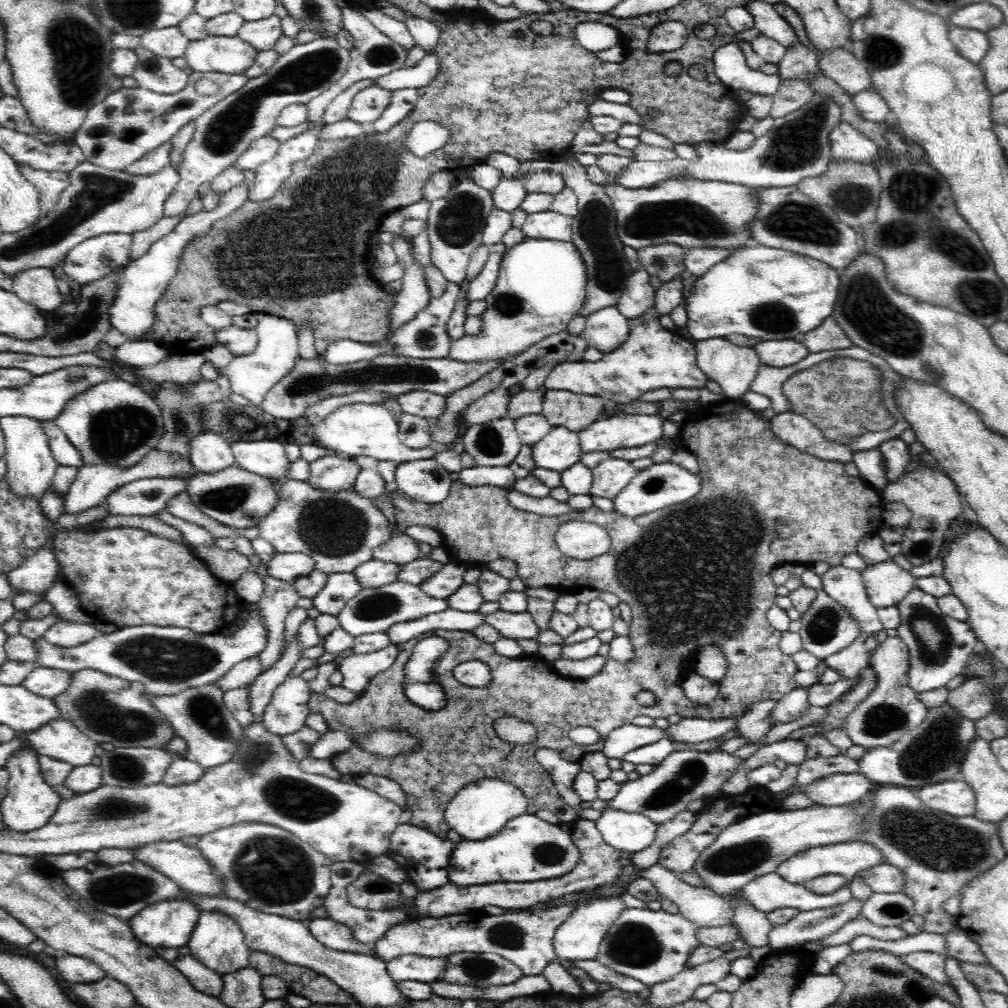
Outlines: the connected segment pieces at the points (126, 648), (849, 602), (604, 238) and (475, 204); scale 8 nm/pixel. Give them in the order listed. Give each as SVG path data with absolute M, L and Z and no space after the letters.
M251 605L253 615L233 636L225 634L196 634L180 626L140 625L122 627L110 633L100 633L96 638L78 646L54 646L45 637L35 640L38 651L37 666L56 668L75 673L84 669L122 678L142 685L151 694L170 694L186 686L210 684L224 676L235 664L252 654L259 654L266 644L266 629L256 618L256 605Z
M838 565L820 575L821 588L830 599L838 602L858 625L858 634L872 634L883 629L878 608L869 601L861 572Z
M568 151L568 157L558 160L528 160L520 162L517 178L522 180L530 172L554 171L562 175L565 186L577 196L579 213L573 217L571 242L582 257L587 273L586 297L579 315L588 317L598 310L615 306L627 290L630 276L635 272L625 256L625 245L617 234L617 212L610 197L602 191L602 185L594 184L587 175L587 167Z
M470 178L455 182L454 188L445 198L431 202L426 220L431 264L442 272L448 283L462 285L466 280L472 254L483 244L483 230L492 208L492 193L479 187Z

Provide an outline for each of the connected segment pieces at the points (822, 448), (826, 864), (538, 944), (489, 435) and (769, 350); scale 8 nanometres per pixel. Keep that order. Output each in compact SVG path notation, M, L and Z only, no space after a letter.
M790 411L777 412L770 421L772 433L782 442L791 444L802 452L820 460L846 464L852 461L853 451L849 444L826 438L822 431L804 415Z
M858 840L822 846L822 848L812 848L812 850L806 850L802 854L796 854L796 856L782 864L777 869L777 873L792 884L802 885L806 881L824 876L825 874L839 874L851 880L860 871L874 869L882 866L882 864L886 864L886 855L882 854L878 846Z
M576 906L556 907L547 911L538 911L537 913L520 913L520 911L508 911L500 916L486 915L478 920L473 915L457 916L446 915L440 918L420 917L411 919L410 921L398 922L394 926L390 926L382 938L378 938L374 943L374 956L385 963L394 960L402 955L414 955L428 958L442 958L448 954L454 953L494 953L503 960L510 961L510 964L518 967L522 971L522 975L543 974L544 968L548 964L559 960L554 950L554 935L559 924L562 924L571 911Z
M506 417L470 425L460 440L478 467L513 467L522 445L514 421Z
M768 339L753 346L762 365L783 368L800 362L810 353L801 339Z

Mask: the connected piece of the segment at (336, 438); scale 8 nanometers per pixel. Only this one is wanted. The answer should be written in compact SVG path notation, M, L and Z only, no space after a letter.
M381 403L378 404L347 404L331 412L322 422L315 426L315 435L319 446L328 448L343 457L358 455L371 456L380 461L392 461L400 464L416 458L435 458L437 447L428 446L423 452L418 452L404 446L398 436L395 416Z

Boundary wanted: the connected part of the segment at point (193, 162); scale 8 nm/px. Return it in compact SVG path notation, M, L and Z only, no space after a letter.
M334 39L295 45L286 54L278 56L278 60L264 74L246 80L240 90L197 116L193 120L192 138L182 152L178 184L164 203L165 216L180 217L182 220L191 215L188 206L197 197L201 184L213 181L221 172L234 166L251 142L268 135L286 106L309 103L338 82L346 74L350 61L350 52Z

